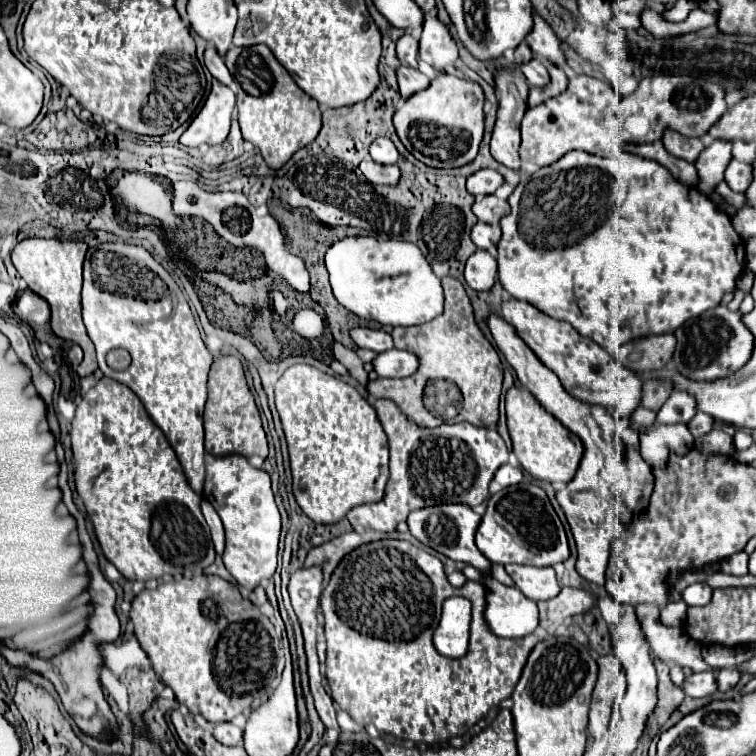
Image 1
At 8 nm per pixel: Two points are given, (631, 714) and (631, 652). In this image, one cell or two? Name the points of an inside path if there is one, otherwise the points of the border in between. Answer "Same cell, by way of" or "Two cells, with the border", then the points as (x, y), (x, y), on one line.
Same cell, by way of (636, 683)

